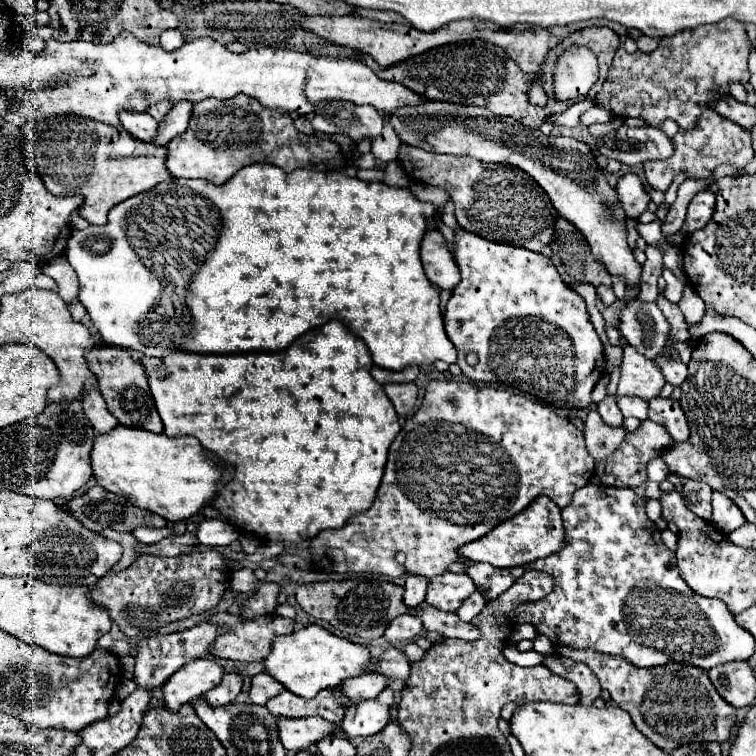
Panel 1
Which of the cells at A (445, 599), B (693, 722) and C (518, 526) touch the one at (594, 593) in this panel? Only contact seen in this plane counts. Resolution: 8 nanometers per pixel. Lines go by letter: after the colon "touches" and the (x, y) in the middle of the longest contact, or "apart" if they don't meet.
A: touches (471, 579)
B: touches (629, 660)
C: touches (529, 562)

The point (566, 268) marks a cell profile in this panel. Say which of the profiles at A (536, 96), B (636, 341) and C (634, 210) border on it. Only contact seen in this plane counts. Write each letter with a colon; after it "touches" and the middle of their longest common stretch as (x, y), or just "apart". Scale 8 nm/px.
A: apart
B: apart
C: apart

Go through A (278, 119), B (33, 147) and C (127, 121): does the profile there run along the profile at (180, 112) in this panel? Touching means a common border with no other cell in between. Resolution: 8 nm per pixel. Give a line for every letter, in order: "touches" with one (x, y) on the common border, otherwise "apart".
A: touches (186, 127)
B: touches (157, 144)
C: touches (156, 131)

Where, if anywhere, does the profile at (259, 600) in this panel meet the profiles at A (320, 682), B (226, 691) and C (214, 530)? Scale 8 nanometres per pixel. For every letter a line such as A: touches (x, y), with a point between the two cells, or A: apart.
A: apart
B: apart
C: apart

